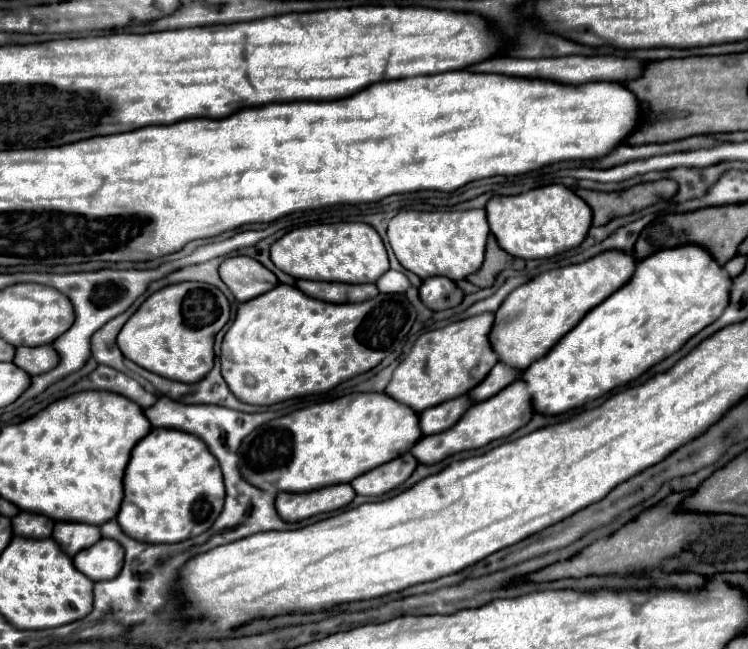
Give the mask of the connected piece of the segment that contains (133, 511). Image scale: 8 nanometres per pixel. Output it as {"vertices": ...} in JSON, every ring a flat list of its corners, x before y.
{"vertices":[[152,429,132,451,132,459,124,473,124,501,118,513,118,523,136,541,144,543,178,543,196,537,212,527,224,505,222,471,206,443,178,429]]}

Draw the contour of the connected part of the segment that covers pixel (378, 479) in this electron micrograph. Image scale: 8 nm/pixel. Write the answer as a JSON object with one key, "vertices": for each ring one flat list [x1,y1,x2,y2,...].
{"vertices":[[404,453,402,457,388,461,386,465,380,465,370,473,364,473,362,477,356,477,350,485,358,495,378,497,404,483,412,475,416,465,418,461,412,457,412,453]]}

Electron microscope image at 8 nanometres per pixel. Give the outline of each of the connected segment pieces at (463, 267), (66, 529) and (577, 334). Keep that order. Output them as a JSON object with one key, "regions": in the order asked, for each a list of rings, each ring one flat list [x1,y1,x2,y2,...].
{"regions":[[[470,209,470,211,400,211,388,223,388,241,394,249,396,259,402,263,404,269,416,273,420,279,426,277,444,276,458,281,472,273,476,273,484,261,484,247,486,237,490,234,484,209]],[[58,521,54,525,52,537,58,541,58,545,70,557,74,557,78,551,94,545,102,535,100,535,100,527,96,527,96,525,82,525,82,523,74,523,74,521]],[[698,245,662,249,642,259,624,287,588,311,588,315,570,333,566,333,542,359,534,361,524,371,522,379,528,383,532,393,534,411,560,415,640,377,648,367,676,353,690,337,700,333,724,313,726,301,730,301,730,285,732,279,722,273,722,265,714,265,714,261,710,261,710,253,706,253,706,249,698,249]]]}

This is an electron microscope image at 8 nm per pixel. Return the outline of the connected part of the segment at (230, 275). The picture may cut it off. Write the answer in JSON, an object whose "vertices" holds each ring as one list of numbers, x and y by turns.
{"vertices":[[246,255,224,259,220,265,220,279,228,285,240,303,250,301,278,285,278,279,272,271]]}

